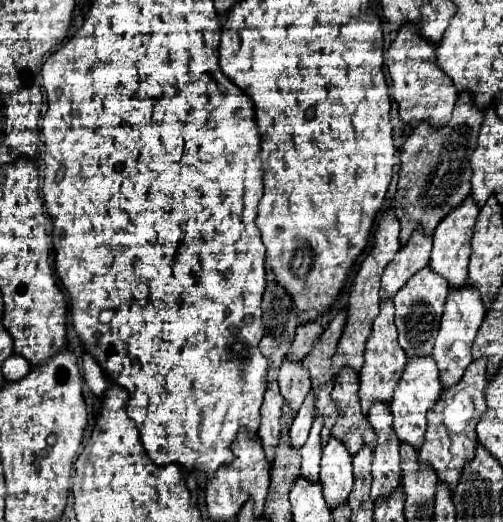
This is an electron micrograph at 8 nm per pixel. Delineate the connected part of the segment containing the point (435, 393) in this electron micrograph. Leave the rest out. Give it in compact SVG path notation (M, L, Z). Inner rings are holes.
M409 358L403 378L395 388L393 402L389 404L389 410L393 414L393 430L399 438L399 442L413 446L419 450L423 446L425 428L427 428L427 412L433 410L437 398L441 396L441 384L439 384L439 370L433 358Z

